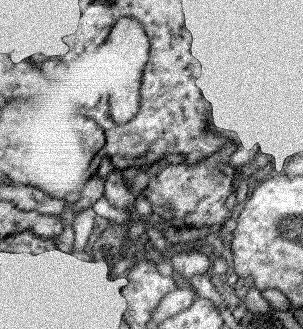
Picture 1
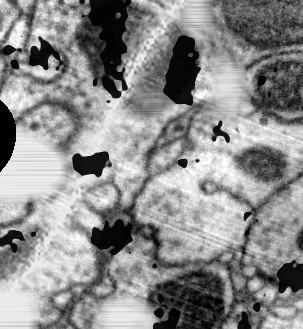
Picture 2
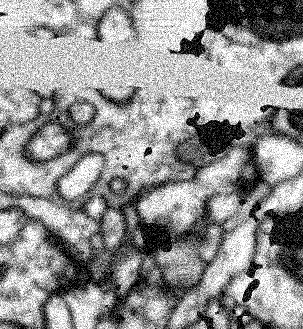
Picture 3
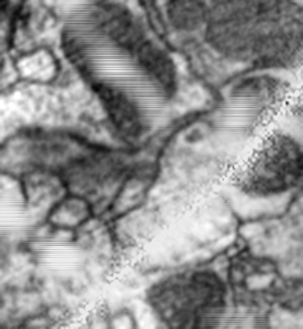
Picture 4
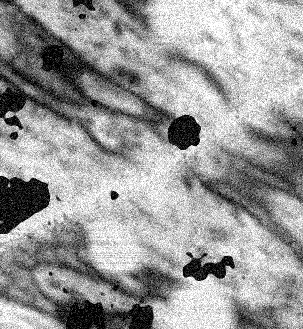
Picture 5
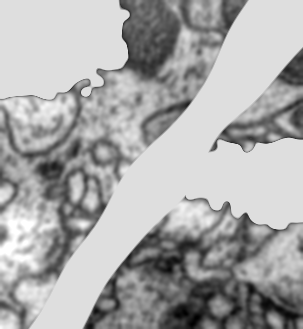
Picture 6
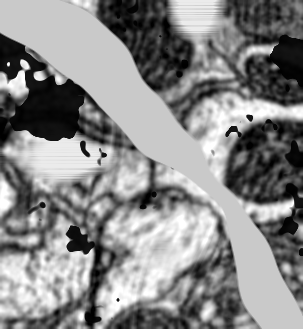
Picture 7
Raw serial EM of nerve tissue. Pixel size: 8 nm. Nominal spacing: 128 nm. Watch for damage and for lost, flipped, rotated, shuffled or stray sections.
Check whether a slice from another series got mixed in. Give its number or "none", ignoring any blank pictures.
5

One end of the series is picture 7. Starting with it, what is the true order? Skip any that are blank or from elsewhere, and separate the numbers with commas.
7, 4, 2, 6, 3, 1

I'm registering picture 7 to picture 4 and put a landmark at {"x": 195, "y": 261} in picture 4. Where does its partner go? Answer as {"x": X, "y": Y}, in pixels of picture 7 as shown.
{"x": 156, "y": 297}

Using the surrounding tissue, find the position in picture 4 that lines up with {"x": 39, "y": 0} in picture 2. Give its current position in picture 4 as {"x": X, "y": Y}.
{"x": 35, "y": 2}

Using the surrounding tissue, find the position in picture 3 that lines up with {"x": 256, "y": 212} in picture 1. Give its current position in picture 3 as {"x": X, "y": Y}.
{"x": 256, "y": 234}

